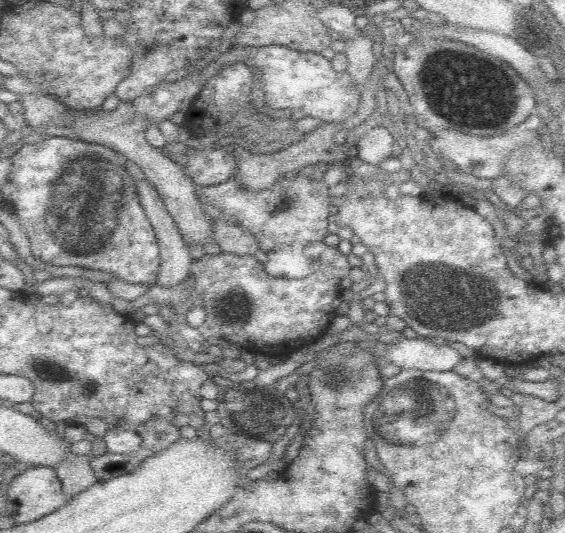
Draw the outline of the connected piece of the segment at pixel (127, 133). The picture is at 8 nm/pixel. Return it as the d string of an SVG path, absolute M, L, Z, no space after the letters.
M121 101L109 111L103 109L93 113L77 111L67 127L73 129L73 139L105 146L125 156L128 164L137 165L144 172L147 181L157 190L159 197L163 199L163 204L173 217L184 241L187 244L202 246L204 242L210 241L213 229L207 219L207 213L203 211L203 204L197 196L196 184L185 174L181 163L171 161L167 154L159 148L153 148L145 139L146 130L157 124L159 122L147 120L144 116L137 114L133 103Z

